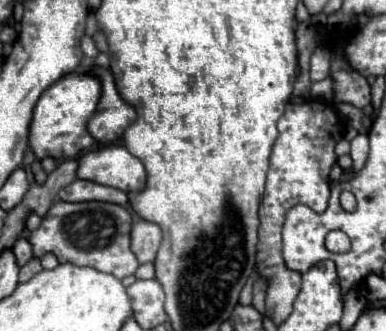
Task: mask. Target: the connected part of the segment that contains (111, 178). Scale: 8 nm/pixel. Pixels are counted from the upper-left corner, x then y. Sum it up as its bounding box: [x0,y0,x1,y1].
[77,144,147,192]

